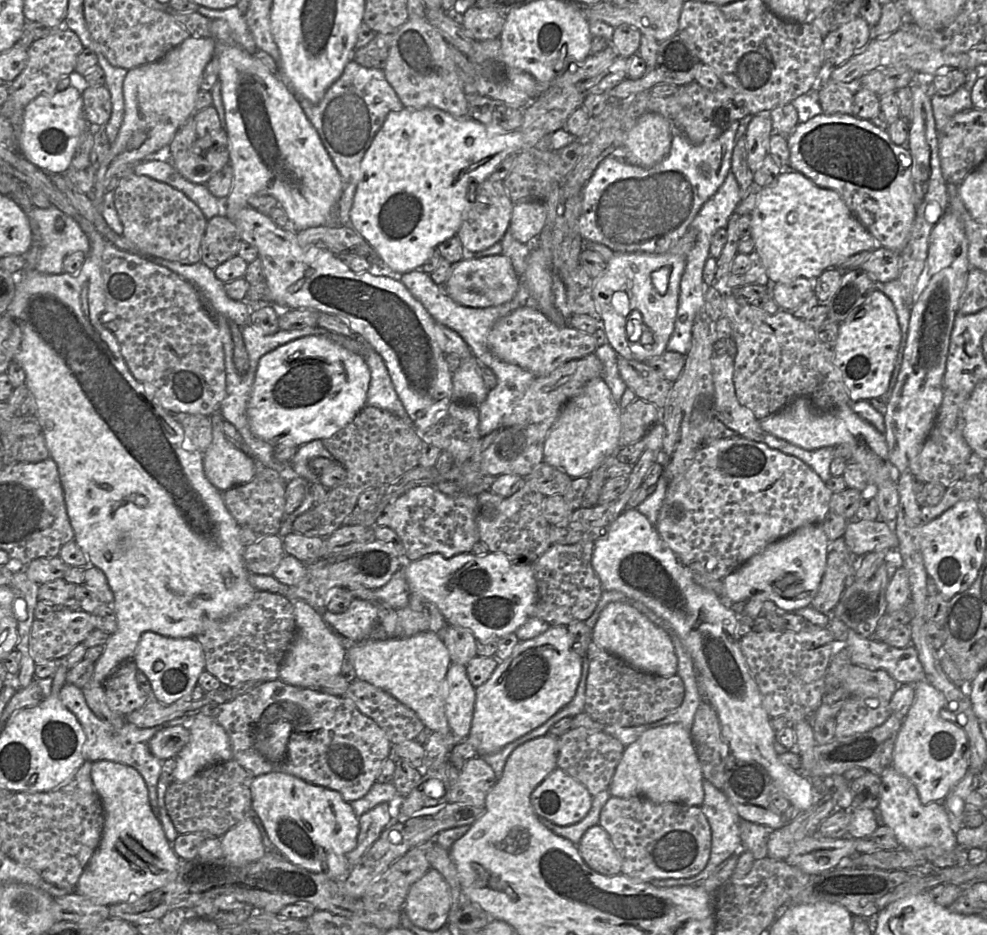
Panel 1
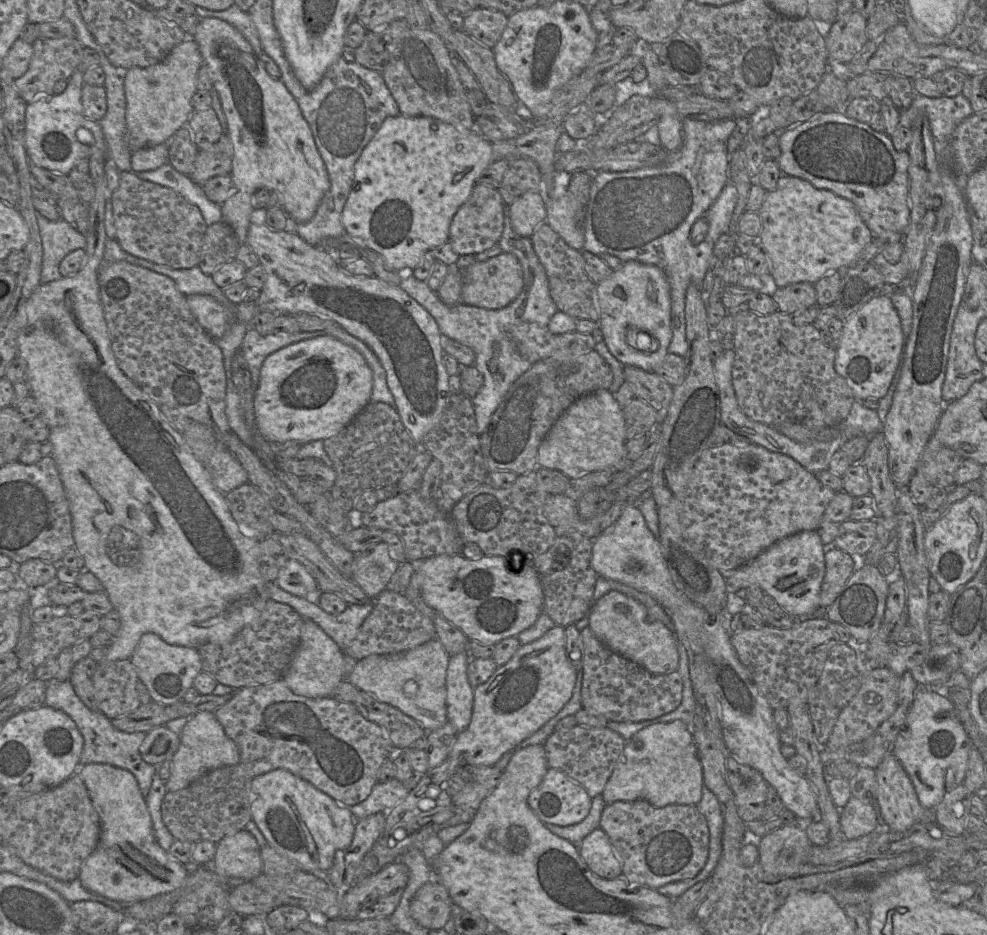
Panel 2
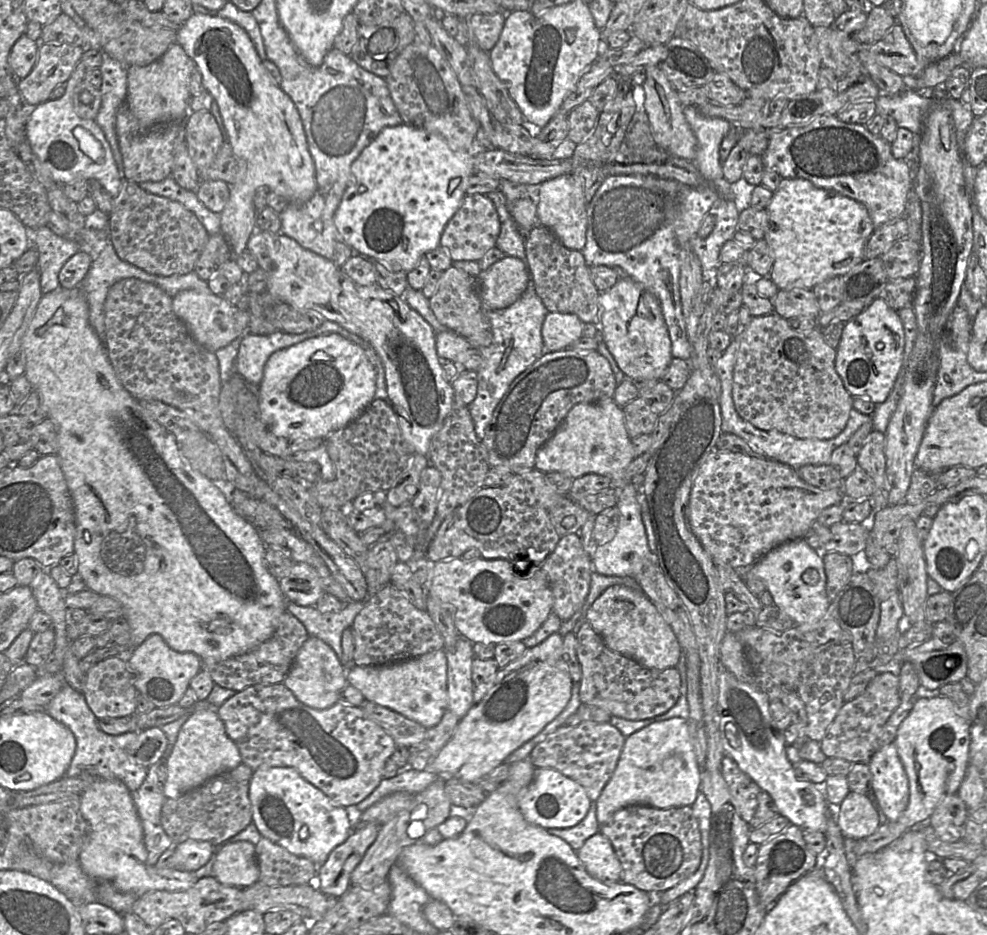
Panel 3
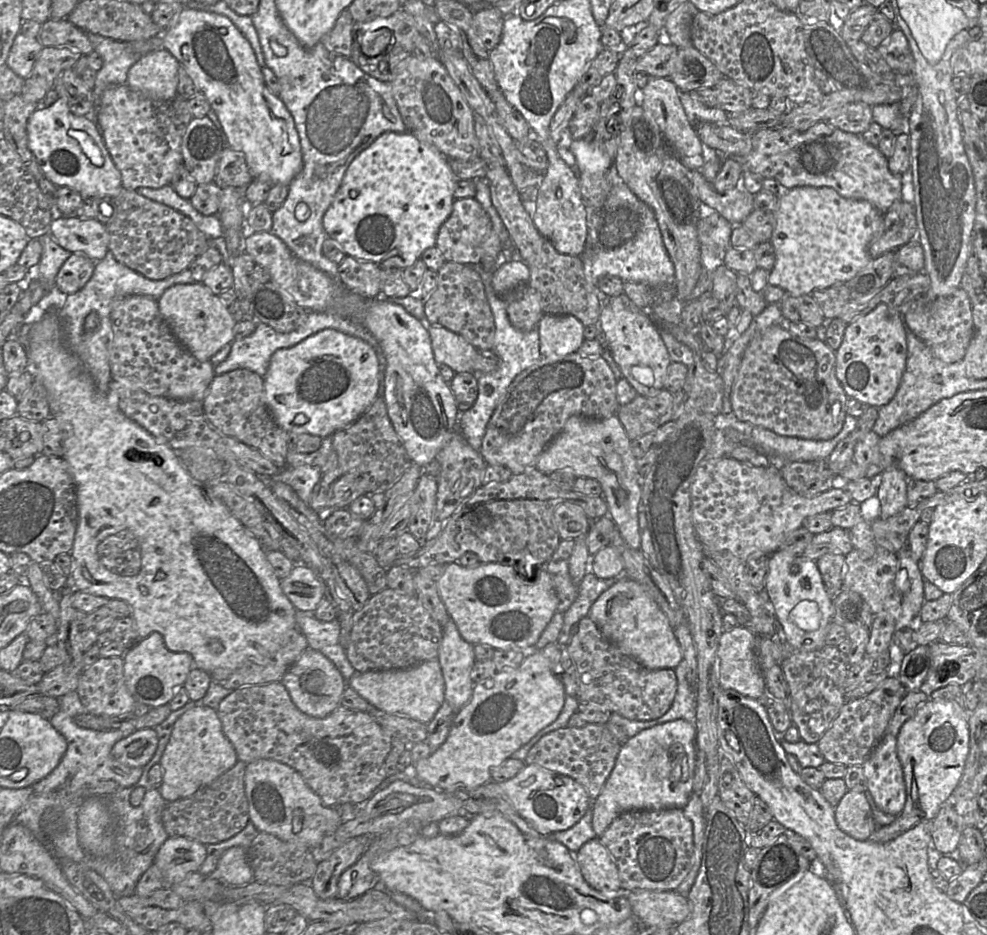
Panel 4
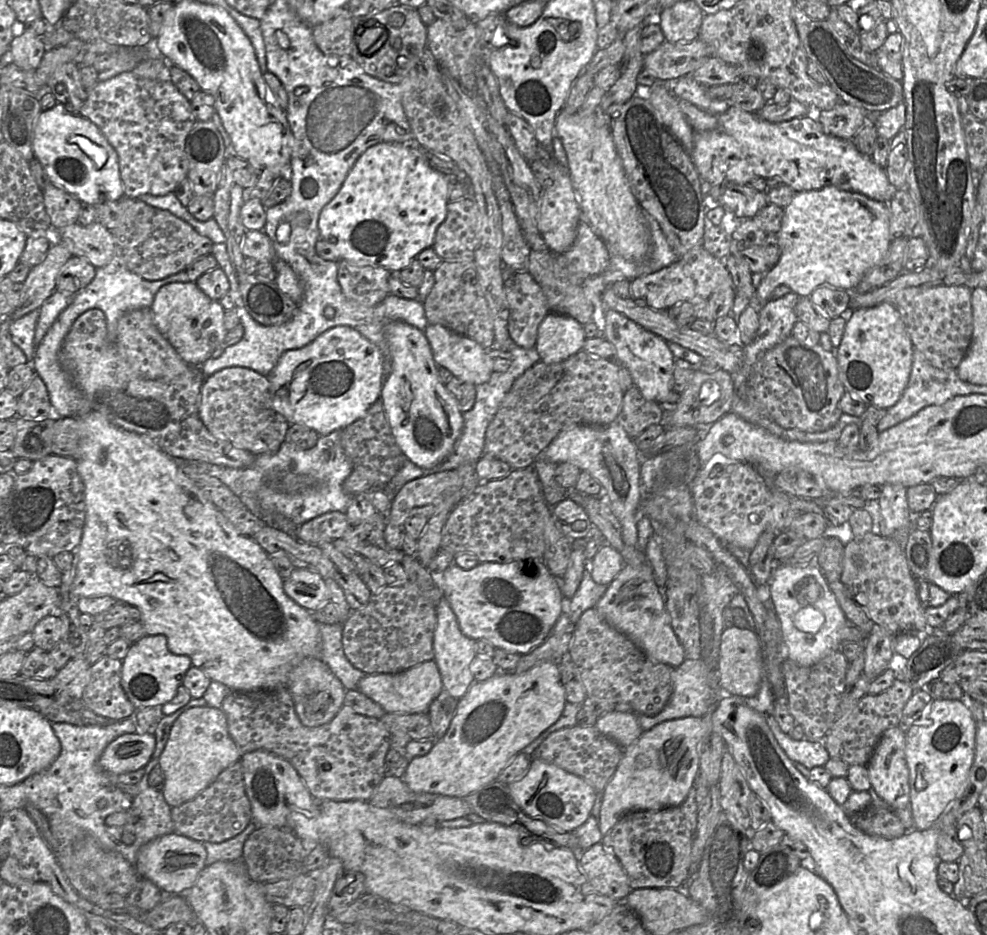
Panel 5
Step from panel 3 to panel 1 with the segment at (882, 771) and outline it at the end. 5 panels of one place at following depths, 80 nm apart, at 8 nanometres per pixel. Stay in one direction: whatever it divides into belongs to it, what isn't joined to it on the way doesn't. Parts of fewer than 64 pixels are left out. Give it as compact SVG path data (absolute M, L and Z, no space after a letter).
M892 765L879 777L881 786L878 807L885 826L893 830L902 848L910 850L933 846L950 851L957 846L956 833L951 830L947 813L941 803L922 804L913 783L898 773Z

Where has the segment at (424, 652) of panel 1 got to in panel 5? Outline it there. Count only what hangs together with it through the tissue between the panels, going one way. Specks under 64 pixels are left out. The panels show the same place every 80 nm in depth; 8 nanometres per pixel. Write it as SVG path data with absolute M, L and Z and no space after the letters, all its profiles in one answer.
M435 661L422 662L408 670L387 674L366 674L357 690L380 705L386 713L425 713L432 701L443 691L441 676Z

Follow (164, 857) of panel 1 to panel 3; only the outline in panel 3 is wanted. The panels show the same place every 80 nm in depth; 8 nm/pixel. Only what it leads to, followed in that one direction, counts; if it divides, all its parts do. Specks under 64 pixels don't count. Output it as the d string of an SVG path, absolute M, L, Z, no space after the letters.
M98 779L81 796L81 813L88 824L88 831L81 848L79 863L83 872L96 881L107 881L116 889L126 893L142 895L165 890L182 892L191 888L198 880L193 872L177 868L160 868L147 862L148 853L144 845L143 828L134 804L131 791L120 780Z

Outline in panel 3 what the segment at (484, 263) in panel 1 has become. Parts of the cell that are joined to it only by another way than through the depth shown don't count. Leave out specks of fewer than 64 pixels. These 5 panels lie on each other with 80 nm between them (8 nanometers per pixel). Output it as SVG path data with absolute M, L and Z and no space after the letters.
M505 255L488 269L481 270L477 279L483 306L499 310L516 302L526 290L530 276L523 260Z

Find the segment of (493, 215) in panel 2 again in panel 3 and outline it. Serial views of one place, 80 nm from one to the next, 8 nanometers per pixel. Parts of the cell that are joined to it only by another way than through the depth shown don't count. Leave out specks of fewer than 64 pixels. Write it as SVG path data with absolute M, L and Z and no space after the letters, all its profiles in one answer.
M468 194L446 224L440 238L440 246L447 250L453 262L461 260L478 262L496 246L500 228L499 215L493 201L486 194Z

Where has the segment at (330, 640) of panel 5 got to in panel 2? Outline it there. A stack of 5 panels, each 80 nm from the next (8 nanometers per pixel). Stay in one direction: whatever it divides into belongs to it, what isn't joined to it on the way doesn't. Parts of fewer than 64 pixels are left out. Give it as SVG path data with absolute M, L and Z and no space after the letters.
M275 582L266 585L268 599L292 607L303 619L310 619L319 625L343 651L356 638L364 620L373 609L372 603L350 604L338 615L325 612L319 605L294 596L281 589Z

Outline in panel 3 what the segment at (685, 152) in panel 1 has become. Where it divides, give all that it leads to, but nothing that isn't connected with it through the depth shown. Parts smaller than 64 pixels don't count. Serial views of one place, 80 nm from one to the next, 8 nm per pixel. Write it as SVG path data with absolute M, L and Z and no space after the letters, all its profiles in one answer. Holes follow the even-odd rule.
M683 106L683 115L696 138L696 156L691 162L705 180L705 185L693 188L676 180L661 179L654 175L607 175L587 207L586 243L581 253L588 267L619 266L624 270L625 276L640 283L658 298L671 339L672 357L688 361L692 354L692 344L687 337L679 288L680 246L690 243L692 251L700 261L702 279L711 278L719 265L719 253L723 244L732 239L738 230L738 211L733 200L721 200L715 189L716 181L724 178L719 150L723 138L732 128L731 123L721 118L706 117L699 113L695 106ZM706 214L714 216L715 225L711 233L703 239L698 237L697 231Z

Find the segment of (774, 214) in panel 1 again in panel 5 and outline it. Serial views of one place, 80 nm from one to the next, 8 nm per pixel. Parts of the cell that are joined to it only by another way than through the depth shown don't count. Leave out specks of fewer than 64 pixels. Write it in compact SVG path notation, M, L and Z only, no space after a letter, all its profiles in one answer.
M835 186L797 192L790 204L784 208L781 228L776 235L780 259L756 287L755 299L750 304L755 309L761 309L770 301L774 290L780 285L789 287L799 297L809 297L823 286L853 291L864 274L883 259L889 248L889 204Z

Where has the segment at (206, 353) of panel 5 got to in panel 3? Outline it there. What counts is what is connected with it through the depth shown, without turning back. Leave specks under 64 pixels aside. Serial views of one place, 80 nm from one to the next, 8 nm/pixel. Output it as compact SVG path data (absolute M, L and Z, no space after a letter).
M197 290L178 292L172 298L172 308L175 315L187 326L195 341L211 352L216 352L242 337L246 333L250 321L248 311L238 309L222 295Z

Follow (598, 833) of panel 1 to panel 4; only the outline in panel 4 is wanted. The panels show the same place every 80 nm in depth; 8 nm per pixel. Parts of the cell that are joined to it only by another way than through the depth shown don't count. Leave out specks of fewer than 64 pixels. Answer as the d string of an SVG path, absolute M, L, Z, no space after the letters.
M596 837L575 854L585 881L602 893L622 892L618 867L607 848Z

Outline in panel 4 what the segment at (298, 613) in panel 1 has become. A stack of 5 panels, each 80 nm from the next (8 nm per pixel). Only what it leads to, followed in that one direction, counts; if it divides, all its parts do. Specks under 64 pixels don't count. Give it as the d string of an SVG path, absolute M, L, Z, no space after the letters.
M307 647L280 681L289 692L293 703L304 714L324 718L339 705L347 681L336 666L321 652Z

